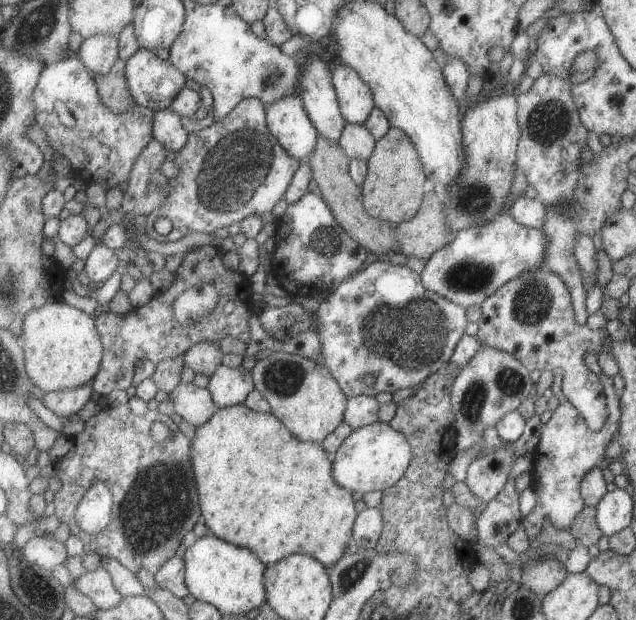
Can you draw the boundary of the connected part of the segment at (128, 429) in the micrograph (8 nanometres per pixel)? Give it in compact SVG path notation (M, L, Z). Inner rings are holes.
M129 402L101 409L99 413L88 418L84 430L70 440L73 444L68 454L54 463L56 476L61 480L61 489L53 502L56 516L70 526L72 534L83 541L84 554L98 553L106 560L112 558L120 561L135 573L144 568L155 575L166 562L176 556L180 544L188 542L198 518L203 516L195 470L192 468L192 441L178 428L170 415L156 410L137 415ZM156 420L171 431L170 438L166 437L161 443L154 440L150 432ZM98 481L108 484L113 492L113 520L102 533L92 534L78 524L77 510L86 491Z

